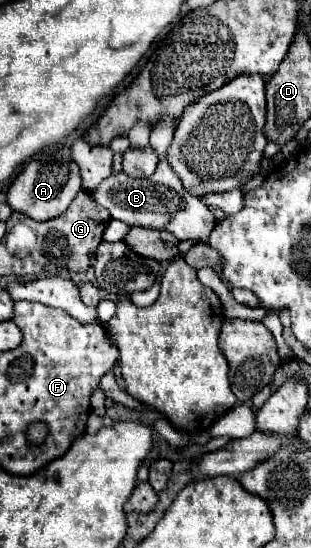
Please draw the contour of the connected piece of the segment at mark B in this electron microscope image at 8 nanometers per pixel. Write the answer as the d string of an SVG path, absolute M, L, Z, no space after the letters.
M163 118L163 122L159 122L159 126L151 130L151 148L159 156L157 170L151 178L131 178L131 176L125 176L123 172L117 176L111 174L109 180L103 180L99 188L95 188L91 194L101 206L109 210L113 220L121 220L131 226L139 224L145 228L167 230L175 234L179 240L189 238L197 242L207 242L209 234L215 228L215 216L211 214L211 210L203 204L199 196L193 196L191 192L185 190L179 176L167 162L167 148L171 146L171 138L175 132L173 128L175 128L173 122L167 122L167 118Z

